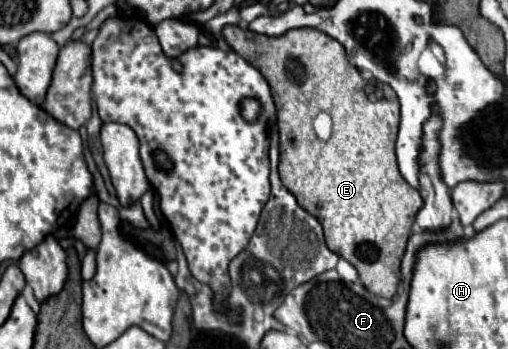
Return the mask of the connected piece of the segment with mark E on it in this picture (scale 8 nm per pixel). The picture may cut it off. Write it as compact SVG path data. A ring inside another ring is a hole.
M226 26L224 28L224 38L226 42L232 46L234 52L238 52L240 56L244 56L252 66L256 66L260 70L260 74L268 80L270 88L272 88L272 96L274 96L274 102L276 102L277 115L276 115L276 127L280 136L279 149L280 149L280 162L279 162L279 174L284 182L284 186L296 196L298 204L308 210L312 216L316 216L324 228L324 236L326 236L326 244L332 252L336 252L338 256L346 258L360 274L360 280L364 282L364 286L378 294L378 296L384 296L384 298L392 298L398 290L398 284L400 284L400 260L402 260L402 254L404 254L404 248L406 248L406 240L412 232L412 224L414 224L414 218L416 218L416 212L420 210L422 206L422 196L418 190L410 188L408 182L400 176L400 170L398 170L398 164L396 164L396 154L394 154L394 142L396 142L396 134L398 134L398 118L400 118L400 104L396 100L396 92L392 92L392 88L388 86L380 86L380 82L376 84L370 84L368 80L364 80L360 76L360 72L348 62L346 58L346 52L342 48L342 44L334 38L330 38L328 34L320 32L320 30L314 30L314 28L294 28L294 30L288 30L286 34L282 36L264 36L264 34L256 34L252 30L242 30L240 26ZM318 112L328 112L332 116L332 122L334 122L334 130L332 130L332 138L328 142L322 142L318 140L318 136L314 134L314 128L312 128L312 120Z

